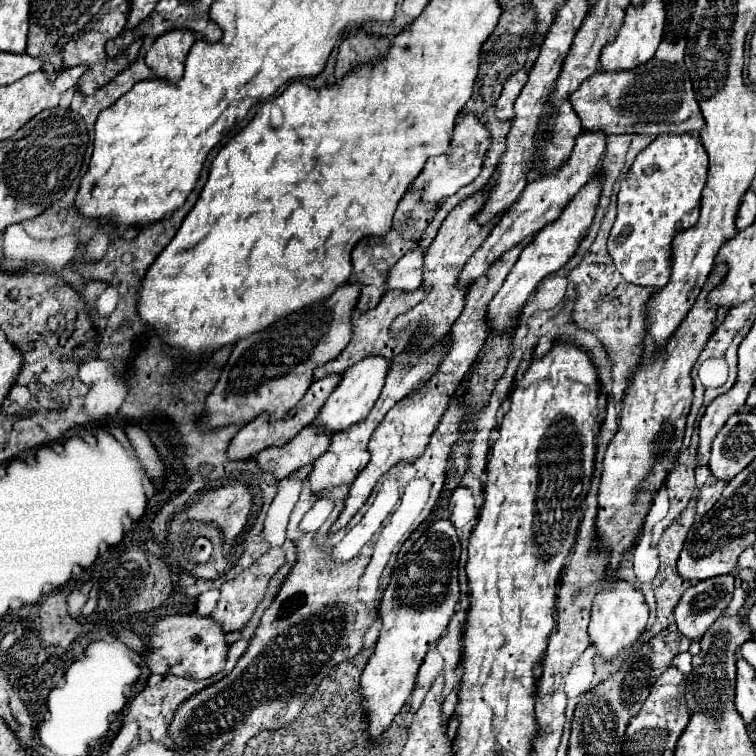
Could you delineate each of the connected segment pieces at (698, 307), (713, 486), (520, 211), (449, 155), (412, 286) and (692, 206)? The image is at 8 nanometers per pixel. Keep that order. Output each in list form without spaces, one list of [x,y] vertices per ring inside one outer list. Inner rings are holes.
[[[719,265],[709,275],[693,307],[669,339],[665,355],[657,359],[653,357],[649,365],[639,367],[625,391],[619,429],[613,435],[603,459],[599,509],[595,517],[595,543],[599,549],[607,551],[607,573],[613,573],[619,567],[625,551],[631,551],[643,529],[653,497],[663,487],[669,471],[677,461],[677,453],[685,433],[685,419],[693,401],[691,369],[715,329],[717,313],[713,307],[707,305],[707,293],[711,291],[711,287],[717,287],[717,283],[721,283],[723,275],[725,267]]]
[[[713,475],[707,477],[705,485],[699,489],[699,497],[697,497],[697,513],[707,513],[717,499],[721,497],[723,489],[727,483],[721,483],[721,479],[713,479]]]
[[[587,131],[583,135],[579,135],[575,147],[573,147],[573,155],[569,157],[569,161],[561,167],[561,171],[557,171],[557,175],[549,175],[537,181],[529,181],[521,199],[513,205],[511,211],[507,211],[499,223],[493,227],[491,235],[487,237],[487,241],[477,249],[477,253],[473,253],[473,257],[467,261],[467,265],[463,267],[459,279],[457,279],[457,287],[467,289],[471,287],[479,277],[483,277],[489,267],[509,249],[517,247],[519,243],[523,243],[527,237],[537,235],[537,231],[541,231],[541,227],[553,223],[557,219],[557,215],[561,215],[561,211],[567,207],[569,199],[573,199],[573,195],[591,179],[591,175],[595,175],[599,161],[605,153],[605,133],[601,131]]]
[[[475,115],[461,117],[453,129],[453,139],[451,139],[449,151],[439,157],[431,157],[425,163],[419,177],[411,183],[409,191],[421,193],[423,203],[441,203],[445,197],[451,197],[453,193],[457,193],[461,187],[469,185],[481,173],[481,163],[483,163],[489,143],[491,143],[491,135]]]
[[[419,249],[409,251],[389,271],[387,281],[385,281],[385,293],[389,293],[389,291],[405,291],[405,293],[417,291],[421,287],[421,269],[423,269],[423,253]]]
[[[663,133],[637,155],[629,173],[621,181],[617,195],[617,217],[611,235],[607,239],[607,251],[625,281],[655,289],[663,287],[669,281],[671,241],[679,231],[697,223],[701,189],[705,185],[705,179],[707,179],[707,151],[703,143],[689,133],[683,135]]]

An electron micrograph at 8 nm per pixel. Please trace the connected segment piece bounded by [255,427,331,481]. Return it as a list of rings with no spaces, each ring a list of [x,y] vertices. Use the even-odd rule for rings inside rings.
[[[305,427],[281,447],[267,447],[255,457],[257,467],[263,473],[271,473],[277,481],[293,475],[299,467],[311,465],[319,455],[327,451],[331,443],[329,435],[319,435],[315,429]]]

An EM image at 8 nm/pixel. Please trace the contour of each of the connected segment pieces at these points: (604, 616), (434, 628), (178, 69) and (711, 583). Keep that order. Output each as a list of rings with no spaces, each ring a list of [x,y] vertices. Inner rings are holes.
[[[615,583],[603,589],[595,595],[593,611],[591,611],[591,623],[589,623],[589,639],[595,647],[595,655],[603,657],[605,661],[611,661],[617,657],[623,649],[635,647],[639,643],[641,633],[645,631],[649,617],[649,607],[643,601],[643,595],[627,583]]]
[[[439,519],[435,521],[415,543],[413,547],[405,553],[405,557],[399,561],[399,567],[393,571],[391,581],[387,589],[383,591],[383,599],[379,605],[379,619],[381,619],[381,631],[379,639],[375,643],[375,651],[363,669],[361,675],[361,707],[365,711],[365,723],[367,723],[367,733],[369,739],[375,741],[387,727],[393,723],[393,717],[401,711],[401,707],[407,703],[415,677],[419,671],[419,665],[423,663],[423,657],[427,651],[437,645],[441,633],[449,625],[451,615],[455,613],[455,603],[459,601],[459,555],[461,555],[461,543],[457,539],[455,527],[449,519]]]
[[[169,31],[153,41],[151,49],[145,55],[145,63],[157,79],[165,79],[175,85],[183,77],[185,59],[193,43],[195,35],[189,31]]]
[[[729,573],[691,585],[675,607],[679,633],[693,641],[699,641],[709,625],[713,625],[713,621],[729,605],[735,589],[733,583],[735,577]]]

